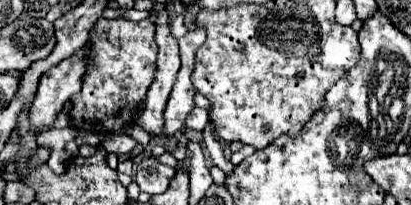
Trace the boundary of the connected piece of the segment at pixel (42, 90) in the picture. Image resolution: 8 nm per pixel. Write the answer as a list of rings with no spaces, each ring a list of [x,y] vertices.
[[[87,46],[73,52],[71,58],[65,58],[57,66],[49,68],[37,86],[37,94],[29,112],[29,124],[31,132],[35,128],[43,128],[55,122],[55,116],[59,110],[63,110],[63,104],[81,90],[83,76],[87,72]]]

